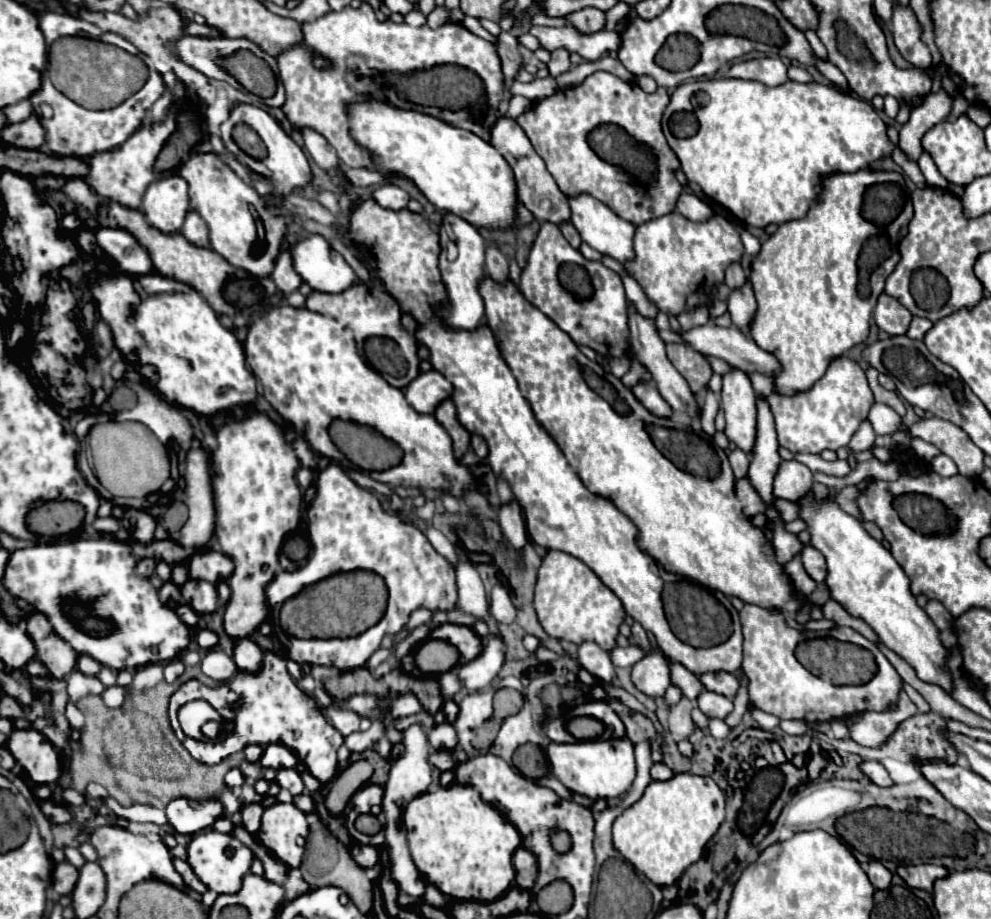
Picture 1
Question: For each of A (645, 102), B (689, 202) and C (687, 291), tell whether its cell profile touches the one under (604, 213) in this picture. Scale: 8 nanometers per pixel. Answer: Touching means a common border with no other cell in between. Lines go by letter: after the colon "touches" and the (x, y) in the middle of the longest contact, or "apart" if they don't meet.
A: touches (604, 204)
B: apart
C: touches (632, 247)

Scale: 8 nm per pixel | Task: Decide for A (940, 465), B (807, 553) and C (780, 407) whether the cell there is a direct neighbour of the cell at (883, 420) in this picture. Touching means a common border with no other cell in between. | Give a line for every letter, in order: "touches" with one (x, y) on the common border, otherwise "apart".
A: apart
B: apart
C: touches (870, 409)

